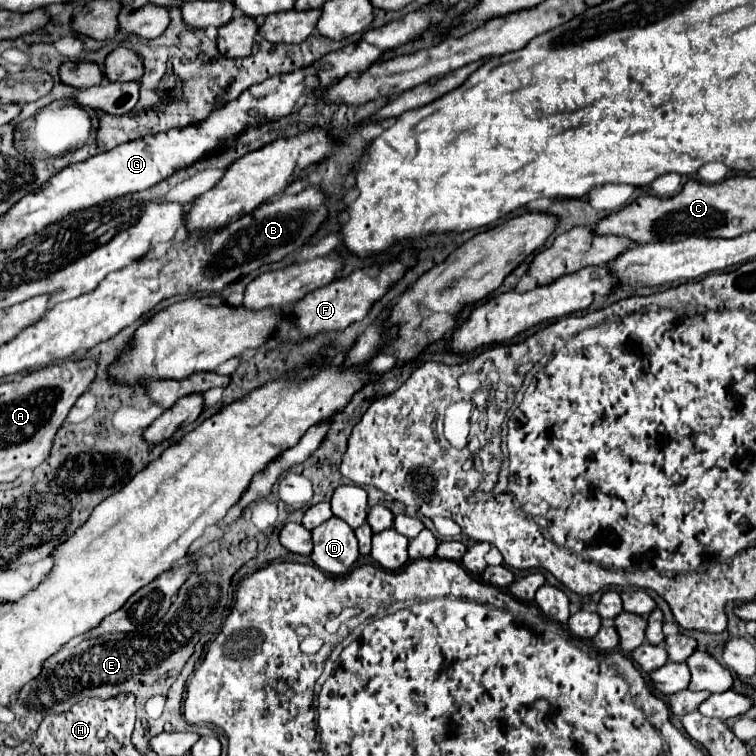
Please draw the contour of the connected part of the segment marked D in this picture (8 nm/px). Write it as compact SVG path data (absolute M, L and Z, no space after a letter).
M336 516L314 528L312 540L312 560L328 574L346 574L360 556L354 530Z

